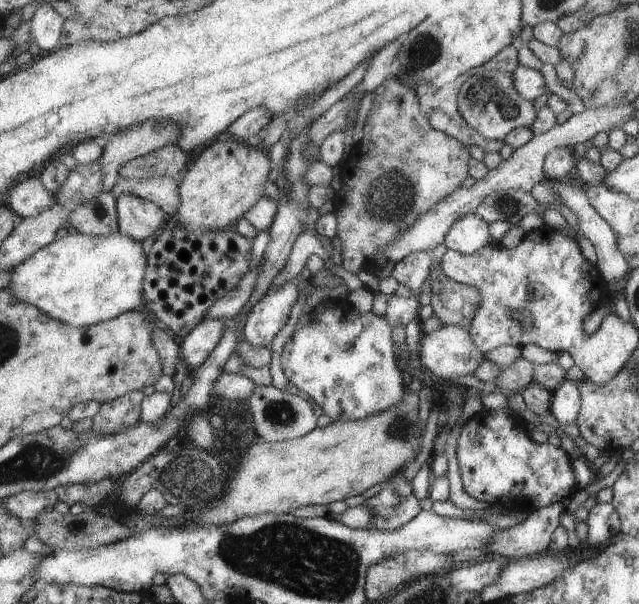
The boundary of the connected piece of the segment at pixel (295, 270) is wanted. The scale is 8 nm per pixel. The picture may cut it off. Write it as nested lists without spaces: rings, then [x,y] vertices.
[[[302,231],[292,245],[286,264],[274,275],[267,292],[272,293],[281,289],[281,286],[284,286],[290,279],[300,275],[306,265],[306,260],[312,254],[322,257],[326,254],[325,247],[319,241],[316,231]]]

